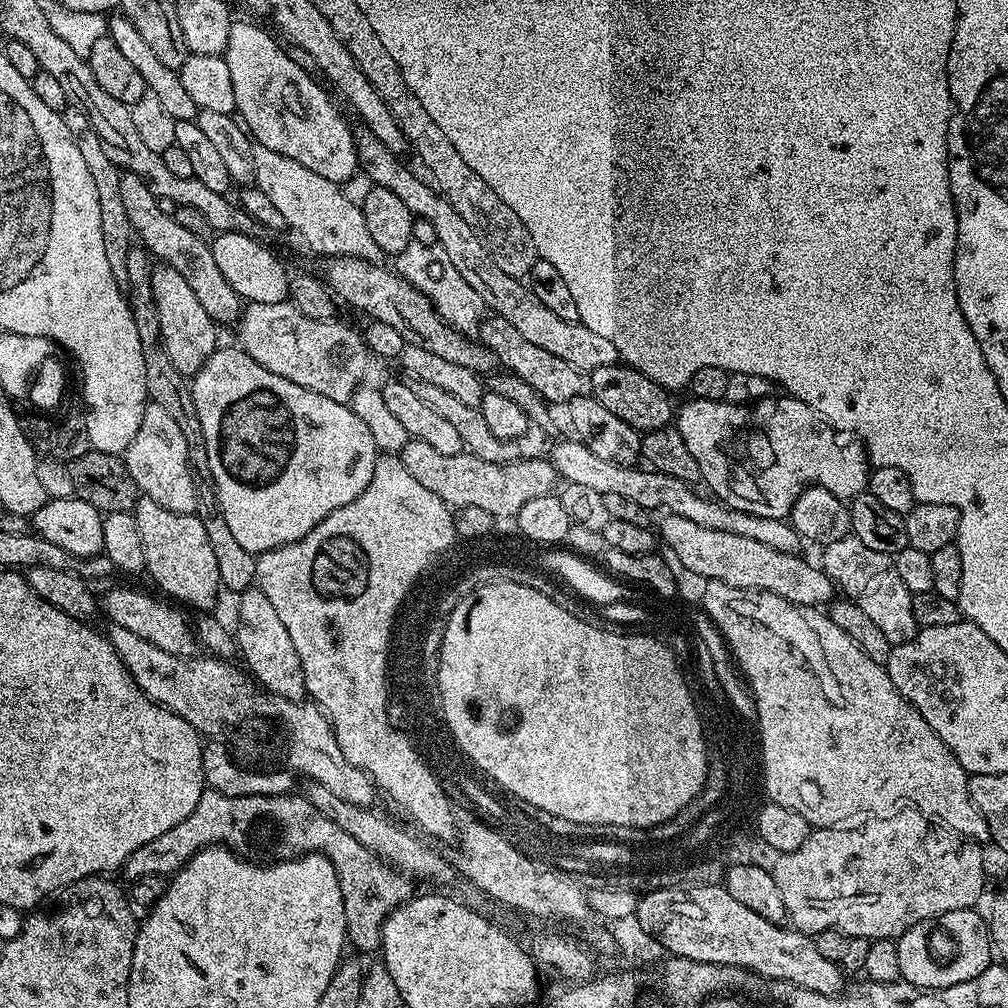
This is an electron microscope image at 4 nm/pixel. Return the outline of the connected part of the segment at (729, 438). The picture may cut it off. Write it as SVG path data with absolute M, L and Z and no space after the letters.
M769 394L751 406L729 404L725 399L695 398L688 398L681 408L679 405L674 426L682 434L682 442L686 442L690 454L694 454L694 462L698 462L700 480L712 487L711 495L721 501L728 496L728 488L732 488L732 492L740 492L748 500L764 500L768 508L760 508L760 512L768 512L766 518L783 520L791 517L794 502L809 486L830 490L830 494L845 502L865 491L869 487L870 461L863 447L859 443L839 444L837 429L806 406L806 402L787 394L779 395Z

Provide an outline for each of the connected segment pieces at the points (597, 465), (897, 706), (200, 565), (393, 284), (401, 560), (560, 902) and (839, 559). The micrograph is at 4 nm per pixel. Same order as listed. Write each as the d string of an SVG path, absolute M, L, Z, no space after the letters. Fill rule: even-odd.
M569 438L569 440L562 441L561 444L554 445L550 459L561 481L578 482L581 486L598 490L598 494L603 496L619 494L625 498L631 498L633 502L638 502L638 506L649 510L664 507L664 510L674 516L682 518L696 516L696 500L701 493L693 487L644 466L606 462L606 458L598 458L598 454L594 454L594 450L590 450L575 438Z
M707 580L706 582L702 612L712 620L714 627L719 630L731 652L731 659L742 673L743 679L751 691L751 696L755 700L758 728L760 728L758 752L759 755L760 752L764 755L764 788L768 791L767 799L771 803L786 806L786 810L794 810L794 814L802 814L802 818L806 818L806 822L812 825L813 829L844 826L865 814L888 814L901 806L911 806L968 840L991 841L992 835L986 826L986 818L982 818L982 814L974 806L968 793L969 773L964 771L958 758L954 758L954 754L946 746L946 742L942 742L942 738L938 738L938 734L934 734L934 730L930 730L926 718L922 718L922 714L912 705L912 701L896 689L894 682L890 682L887 667L874 662L869 654L864 653L858 642L834 623L831 615L824 613L823 616L820 613L823 611L816 606L791 604L789 600L773 592L757 592L754 588L735 588L726 582L717 580Z
M145 495L137 500L134 515L138 522L138 534L142 534L142 542L146 546L147 575L152 575L153 582L165 592L161 593L177 605L189 604L192 608L212 610L216 595L222 592L222 585L218 561L214 559L214 549L199 515L174 514Z
M357 256L331 257L325 264L323 277L339 301L346 300L352 307L364 312L370 320L393 326L405 343L433 351L448 362L458 362L477 372L493 369L491 352L482 346L475 346L468 341L471 339L465 338L463 333L445 323L436 312L432 300L397 271L390 271L382 267L381 263Z
M384 454L377 459L374 474L370 478L366 490L362 490L362 494L358 494L358 498L354 498L354 502L331 512L301 540L284 544L280 548L271 548L269 552L261 552L256 556L255 583L266 594L266 598L270 598L275 612L278 613L278 619L282 621L282 626L286 626L290 638L294 641L294 650L298 650L298 658L302 662L305 693L324 709L324 713L331 720L332 727L336 729L338 744L342 746L342 752L346 754L348 761L355 768L361 768L362 771L367 772L372 777L372 783L376 785L377 789L383 795L385 792L396 804L400 804L406 796L418 794L420 792L418 784L420 782L428 784L428 776L431 772L424 772L424 764L420 764L420 760L416 760L416 756L412 756L412 748L408 748L408 744L404 744L404 740L400 740L400 736L396 736L396 732L392 732L392 728L388 728L388 724L384 724L384 636L388 636L388 616L392 616L392 608L396 608L396 600L400 600L400 596L404 596L404 588L408 588L408 580L412 580L412 576L416 576L416 572L420 572L420 568L424 568L424 560L428 560L428 556L432 556L432 552L440 552L440 548L444 548L444 544L455 545L457 540L453 509L449 508L446 502L442 502L442 498L438 498L438 494L426 490L426 486L417 482L410 475L410 470L406 470L399 455ZM328 624L332 624L332 628L336 628L336 632L340 632L340 641L338 641L340 652L332 652L332 640L328 640Z
M472 824L465 832L463 829L459 833L458 868L486 895L493 896L502 904L510 904L514 908L530 912L534 916L553 916L556 920L584 920L593 915L592 907L588 904L588 893L583 887L580 889L576 885L574 877L567 876L566 873L559 872L540 860L531 860L526 853L519 852L504 837L507 835L485 824Z
M854 535L823 545L822 552L823 570L831 577L835 587L839 591L841 588L845 592L841 593L874 621L891 645L899 646L916 637L918 625L914 618L913 593L898 576L895 559L889 553L862 546L860 539Z

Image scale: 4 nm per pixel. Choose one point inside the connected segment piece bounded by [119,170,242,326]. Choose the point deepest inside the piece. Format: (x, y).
(159, 232)

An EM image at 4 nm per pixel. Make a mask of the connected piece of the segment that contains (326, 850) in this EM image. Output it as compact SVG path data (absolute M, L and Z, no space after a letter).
M205 790L198 798L198 806L194 806L194 810L190 810L190 814L186 818L182 818L182 822L178 822L178 826L174 826L170 830L166 830L166 834L158 834L158 838L154 838L154 842L146 842L146 846L142 846L138 850L134 850L134 854L130 854L128 861L122 865L122 873L124 872L125 881L131 882L133 880L141 880L143 876L159 876L161 878L171 877L173 874L180 871L183 868L185 862L193 856L195 852L201 852L204 848L215 848L217 846L223 846L231 848L237 856L241 858L252 857L260 862L279 862L281 860L295 860L299 857L308 855L309 852L318 852L321 856L326 857L332 865L334 870L338 874L338 882L342 886L342 898L344 899L344 913L346 914L346 926L348 927L348 934L346 937L347 943L352 944L360 952L372 952L381 947L382 944L382 929L384 923L388 921L388 916L395 908L399 908L405 900L409 899L413 895L414 889L412 889L413 881L409 879L403 872L395 869L388 862L385 862L376 855L375 852L370 851L366 846L362 846L362 842L358 842L358 838L354 838L342 830L342 826L338 826L338 822L334 822L326 814L319 812L311 802L308 801L302 794L287 794L281 796L238 796L232 797L230 794L224 794L213 790Z

